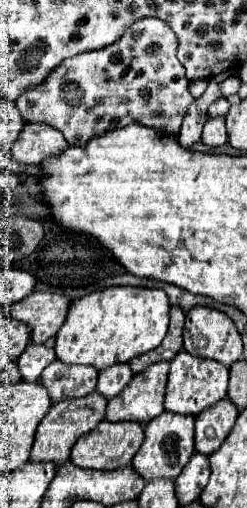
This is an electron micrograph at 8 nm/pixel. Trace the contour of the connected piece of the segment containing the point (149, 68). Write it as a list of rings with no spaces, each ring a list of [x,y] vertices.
[[[145,17],[129,25],[123,33],[121,41],[107,45],[105,49],[97,49],[93,53],[79,53],[77,57],[65,59],[49,77],[45,85],[37,85],[37,89],[27,89],[17,99],[17,109],[25,121],[33,123],[47,123],[63,133],[67,143],[71,145],[85,145],[89,137],[119,129],[129,125],[131,121],[155,127],[167,133],[179,133],[183,115],[187,105],[193,103],[193,95],[189,93],[189,79],[185,77],[185,67],[175,57],[177,51],[177,37],[161,19]]]

